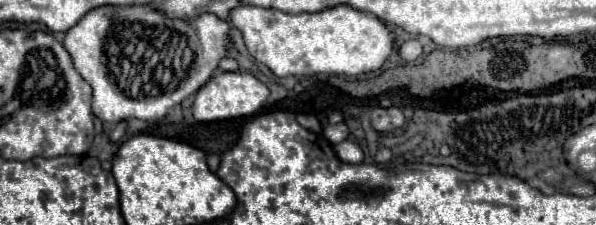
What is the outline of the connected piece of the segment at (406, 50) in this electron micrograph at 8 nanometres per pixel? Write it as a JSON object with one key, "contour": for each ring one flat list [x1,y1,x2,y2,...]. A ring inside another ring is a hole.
{"contour":[[411,39,411,41,405,41,405,43,401,43,401,47,399,47,399,53,401,53,401,57,403,57,403,61,415,61,421,53,423,53,423,45,421,45,421,41,417,41,417,39]]}

